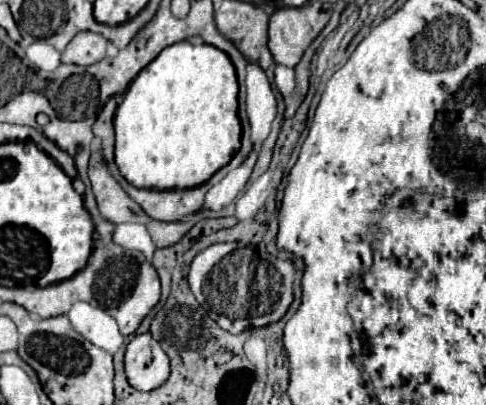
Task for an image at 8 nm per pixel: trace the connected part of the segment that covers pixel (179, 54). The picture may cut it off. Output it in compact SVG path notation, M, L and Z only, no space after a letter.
M176 42L164 48L130 84L114 116L116 166L136 188L194 188L210 180L240 150L242 124L238 118L238 80L226 52L210 44Z

